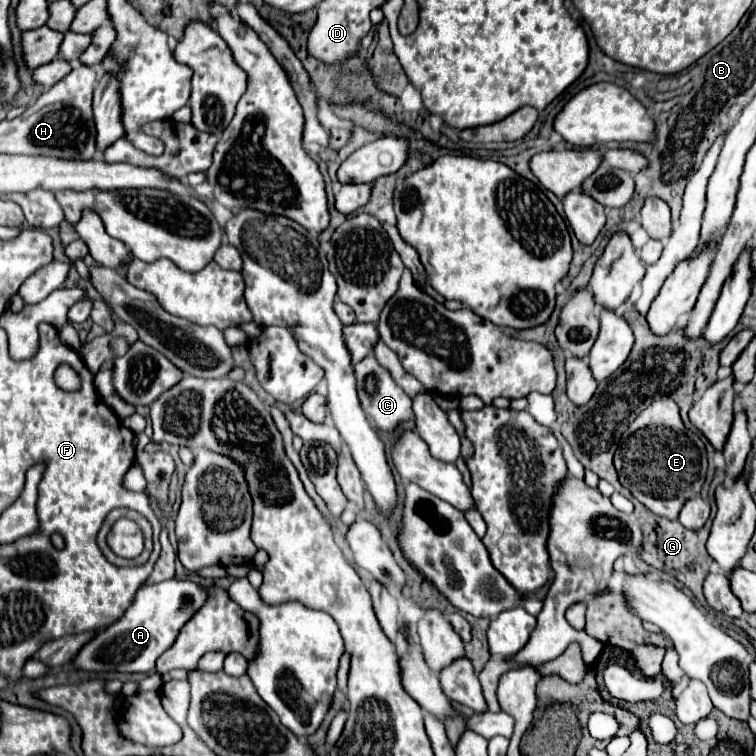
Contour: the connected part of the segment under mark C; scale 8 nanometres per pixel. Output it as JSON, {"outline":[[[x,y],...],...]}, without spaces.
{"outline":[[[372,352],[362,362],[358,362],[354,366],[354,372],[356,372],[356,380],[358,380],[358,398],[360,398],[360,404],[362,404],[364,412],[366,412],[366,416],[374,422],[374,426],[378,430],[392,432],[402,422],[412,420],[412,406],[410,406],[412,402],[410,402],[410,396],[394,382],[394,378],[390,376],[390,372],[384,366],[378,364],[378,360],[374,358]]]}

